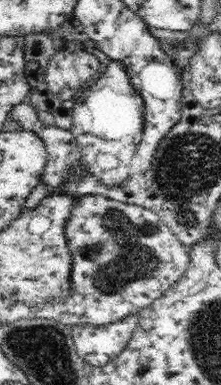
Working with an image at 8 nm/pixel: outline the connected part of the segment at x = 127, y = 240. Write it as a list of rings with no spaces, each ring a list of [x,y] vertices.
[[[81,196],[68,223],[74,255],[74,293],[62,305],[44,310],[40,318],[54,317],[63,325],[106,327],[137,317],[189,268],[189,249],[160,216],[146,209],[104,196]]]

